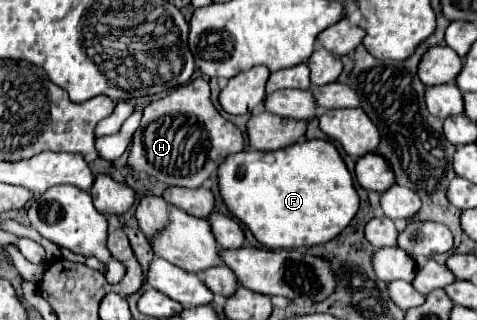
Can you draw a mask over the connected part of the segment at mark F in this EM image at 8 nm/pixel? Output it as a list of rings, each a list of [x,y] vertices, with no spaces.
[[[331,140],[295,142],[275,152],[243,150],[231,154],[219,164],[217,182],[219,194],[227,204],[229,212],[239,218],[251,230],[257,242],[269,250],[315,246],[333,240],[351,222],[359,208],[359,196],[353,188],[353,178]]]

